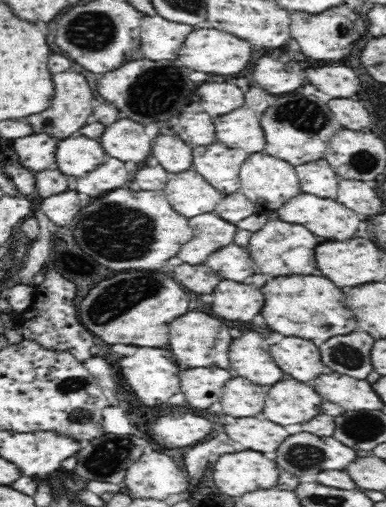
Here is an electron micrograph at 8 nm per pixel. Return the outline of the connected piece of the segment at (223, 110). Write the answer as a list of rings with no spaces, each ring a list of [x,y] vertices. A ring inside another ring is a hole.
[[[202,84],[196,94],[200,96],[203,111],[212,118],[229,114],[244,104],[245,93],[234,84]]]

